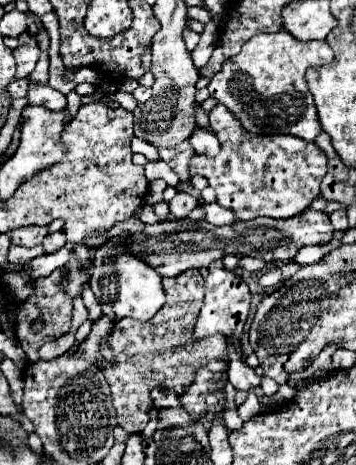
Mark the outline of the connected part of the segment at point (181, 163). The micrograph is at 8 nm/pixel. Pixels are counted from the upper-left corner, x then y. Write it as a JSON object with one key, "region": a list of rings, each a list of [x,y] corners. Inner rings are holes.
{"region":[[[186,140],[178,145],[177,148],[165,149],[157,147],[159,155],[170,167],[172,171],[180,177],[180,183],[188,183],[190,181],[190,173],[188,173],[188,167],[190,167],[190,159],[194,157],[194,149],[190,142]]]}

